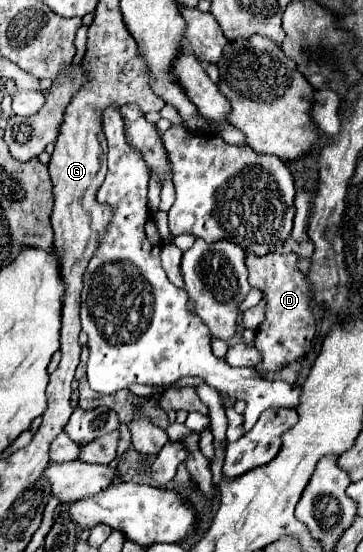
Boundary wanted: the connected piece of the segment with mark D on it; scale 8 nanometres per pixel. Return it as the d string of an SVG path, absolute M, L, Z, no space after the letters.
M247 254L247 270L249 284L263 290L267 300L267 312L263 324L255 332L255 348L263 354L259 366L255 366L261 374L279 370L283 364L303 358L311 350L311 340L315 336L315 316L311 312L311 288L309 280L303 272L299 272L297 254L267 254L255 256Z

